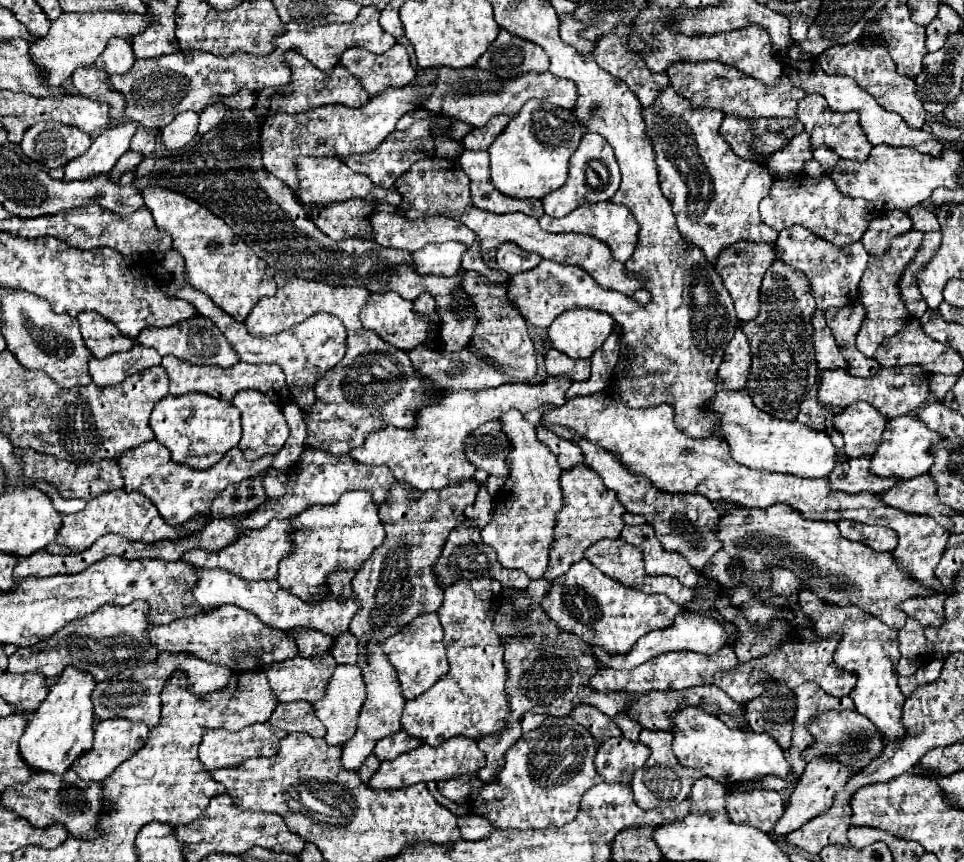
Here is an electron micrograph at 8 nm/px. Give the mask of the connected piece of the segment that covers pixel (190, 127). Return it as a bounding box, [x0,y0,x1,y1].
[160,112,198,150]

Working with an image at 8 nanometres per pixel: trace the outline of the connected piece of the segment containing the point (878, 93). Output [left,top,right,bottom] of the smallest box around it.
[818,36,926,128]

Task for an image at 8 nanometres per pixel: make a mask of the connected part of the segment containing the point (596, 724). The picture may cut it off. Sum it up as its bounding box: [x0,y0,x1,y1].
[572,706,620,740]

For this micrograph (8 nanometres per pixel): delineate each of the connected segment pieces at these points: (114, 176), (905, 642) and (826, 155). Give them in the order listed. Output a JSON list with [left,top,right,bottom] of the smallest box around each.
[[108,152,142,184],[898,616,926,676],[814,148,838,170]]

